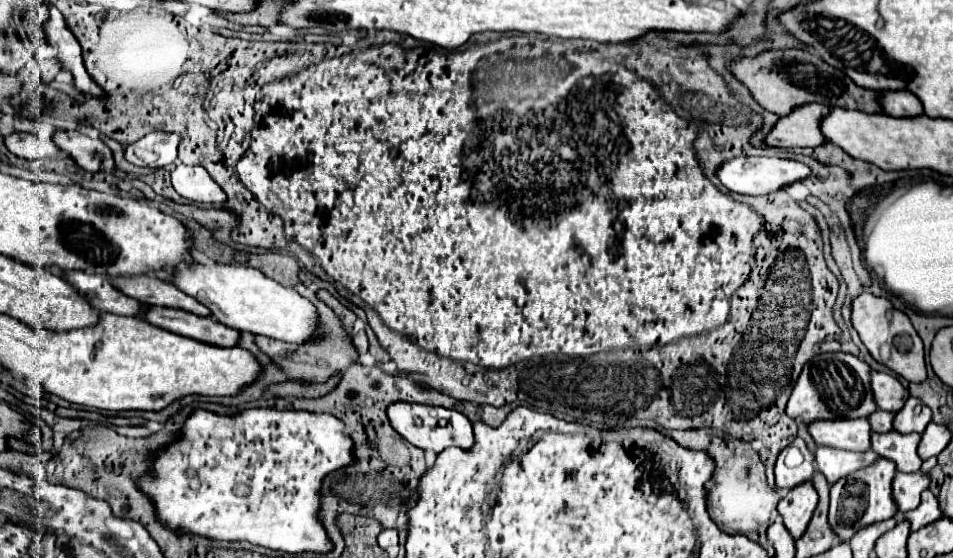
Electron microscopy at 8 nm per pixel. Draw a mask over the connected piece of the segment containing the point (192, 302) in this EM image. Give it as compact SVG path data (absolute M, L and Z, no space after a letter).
M149 275L113 277L111 281L127 297L139 299L139 303L185 309L185 311L195 313L195 315L201 315L201 317L207 317L209 315L209 309L205 305L201 305L197 299L185 295L173 283L165 283L165 281L157 279L157 277L149 277Z

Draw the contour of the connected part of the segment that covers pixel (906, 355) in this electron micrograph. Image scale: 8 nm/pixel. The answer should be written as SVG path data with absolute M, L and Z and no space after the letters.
M861 293L859 297L855 297L851 303L851 323L875 361L887 365L907 381L921 383L923 379L927 379L921 337L913 329L909 317L903 311L893 309L893 305L885 297L875 297L871 293Z

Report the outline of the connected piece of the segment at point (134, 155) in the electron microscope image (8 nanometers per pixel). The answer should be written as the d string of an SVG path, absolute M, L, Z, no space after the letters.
M151 133L125 147L125 159L137 167L165 167L177 159L179 135Z

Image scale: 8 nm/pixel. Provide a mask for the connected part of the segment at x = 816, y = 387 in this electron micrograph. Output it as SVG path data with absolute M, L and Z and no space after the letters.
M821 353L805 363L787 403L789 417L801 417L807 425L815 419L857 419L875 411L869 365L851 353Z

